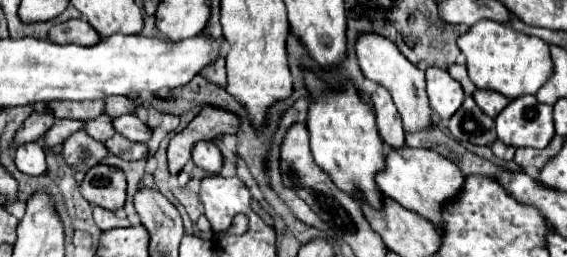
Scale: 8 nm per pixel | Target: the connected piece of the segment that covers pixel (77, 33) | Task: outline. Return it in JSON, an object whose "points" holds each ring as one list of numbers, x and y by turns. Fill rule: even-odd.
{"points":[[71,19,65,23,57,23,49,29,47,35,49,41,55,41,59,45,97,45,99,35,95,33,95,29,85,21,85,19]]}

